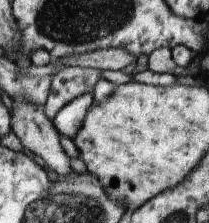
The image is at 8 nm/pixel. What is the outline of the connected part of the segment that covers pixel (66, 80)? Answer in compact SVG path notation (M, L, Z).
M80 66L60 67L52 75L50 83L50 95L45 103L46 117L55 118L64 105L84 95L86 91L92 91L98 80L104 77L103 71L94 68Z

